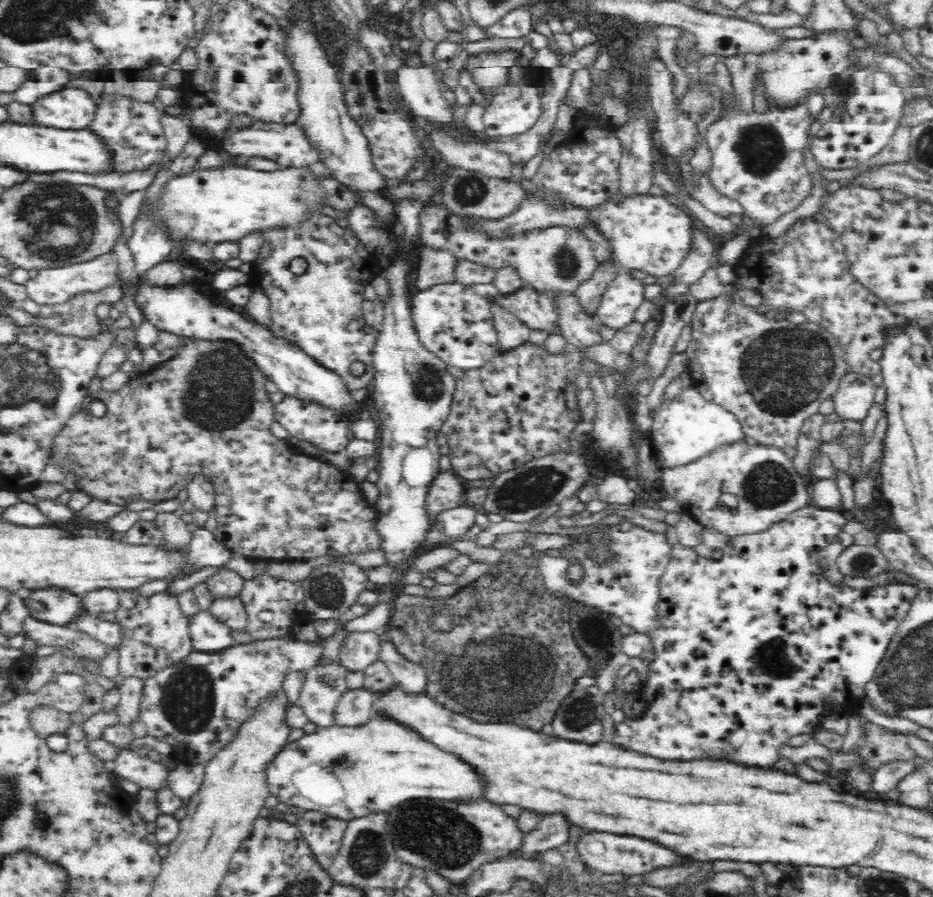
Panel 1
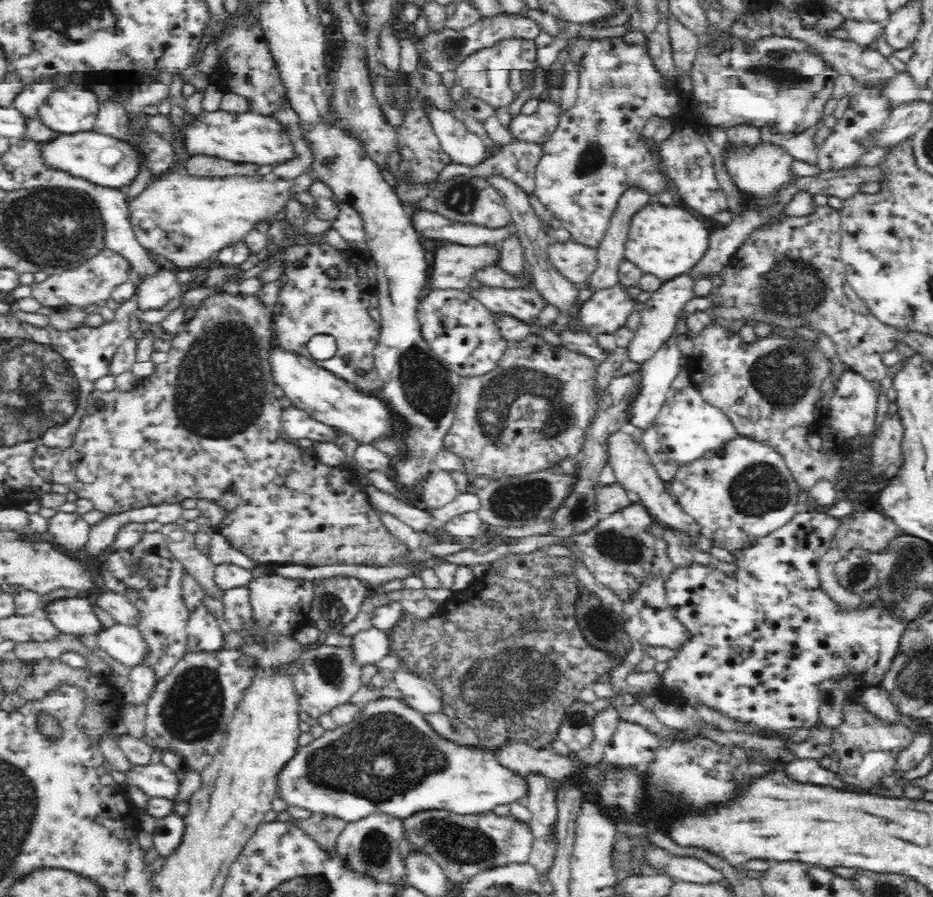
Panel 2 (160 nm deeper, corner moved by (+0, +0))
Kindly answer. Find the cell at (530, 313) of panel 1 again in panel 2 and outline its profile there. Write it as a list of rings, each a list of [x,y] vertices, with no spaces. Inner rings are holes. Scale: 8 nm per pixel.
[[[524,262],[524,277],[529,282],[526,288],[497,288],[479,286],[476,290],[467,291],[476,297],[490,311],[504,313],[525,323],[537,321],[542,308],[547,305],[547,301],[539,294],[535,287],[534,280],[530,274],[531,268],[528,262]]]

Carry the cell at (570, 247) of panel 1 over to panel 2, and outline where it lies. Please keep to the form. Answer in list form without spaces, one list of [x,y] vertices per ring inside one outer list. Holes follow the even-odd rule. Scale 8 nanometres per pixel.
[[[574,241],[552,242],[547,246],[547,261],[570,282],[585,283],[596,268],[597,249]]]

